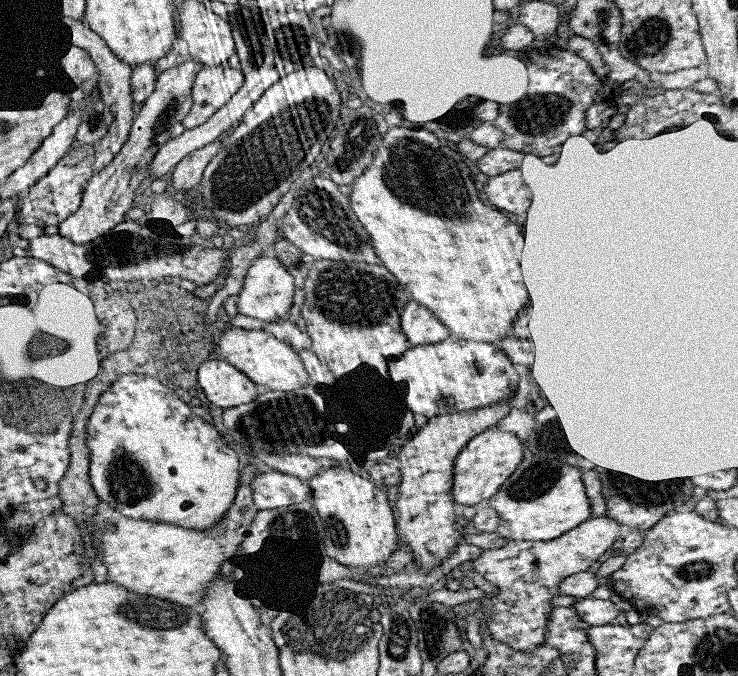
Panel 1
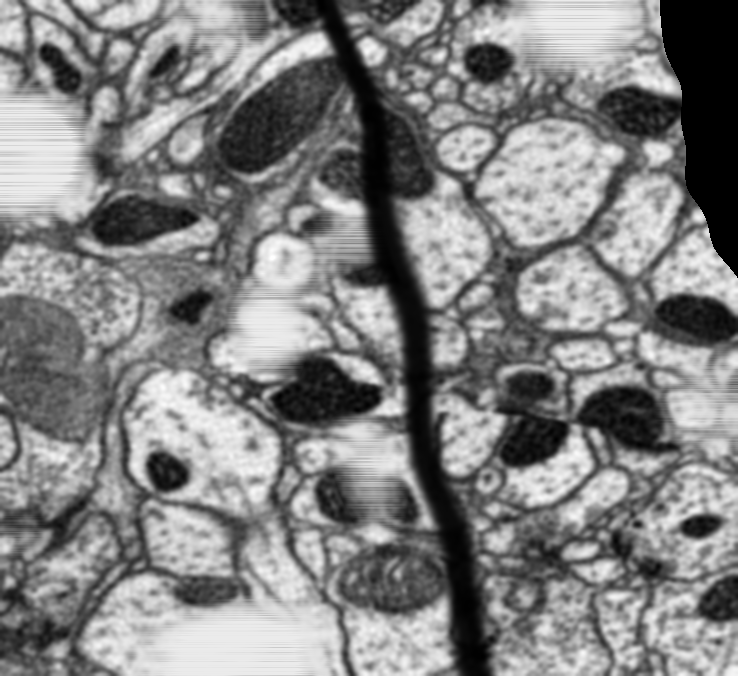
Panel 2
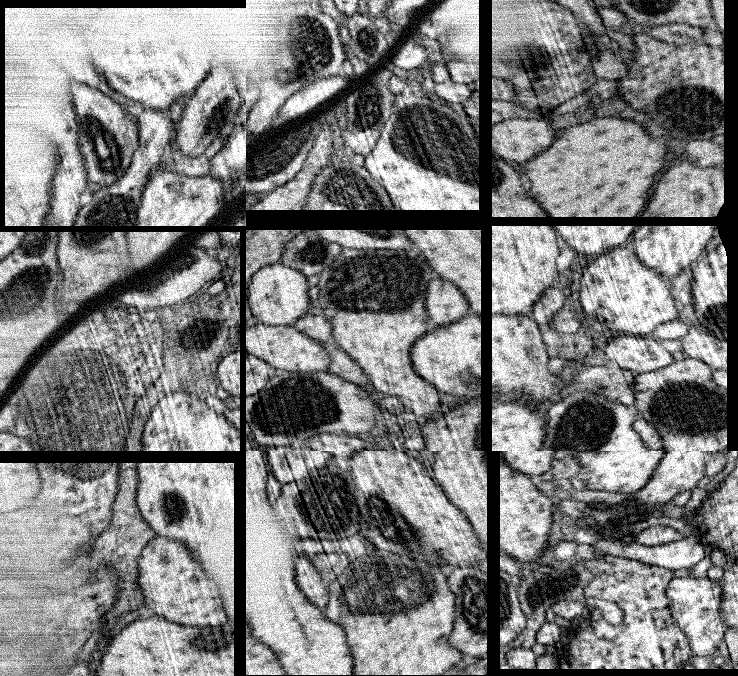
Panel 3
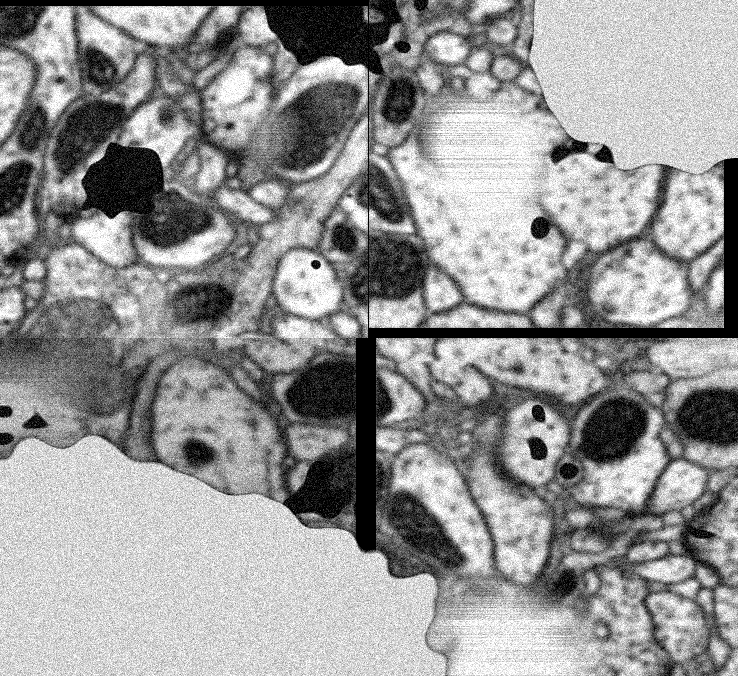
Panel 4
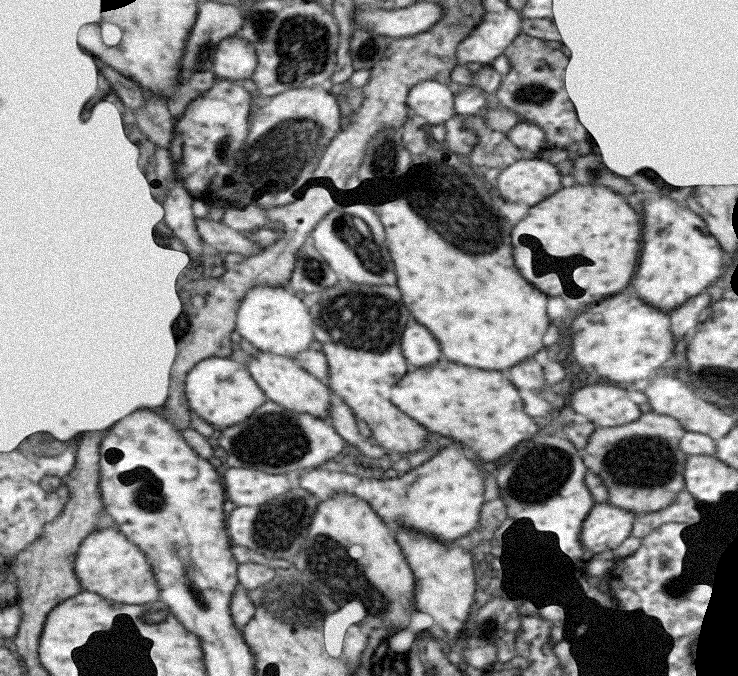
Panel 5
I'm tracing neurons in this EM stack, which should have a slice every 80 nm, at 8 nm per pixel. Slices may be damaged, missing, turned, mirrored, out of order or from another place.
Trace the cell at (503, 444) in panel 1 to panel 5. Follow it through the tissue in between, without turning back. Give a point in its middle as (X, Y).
(443, 496)

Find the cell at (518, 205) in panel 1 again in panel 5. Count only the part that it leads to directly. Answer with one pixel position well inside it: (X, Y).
(529, 183)

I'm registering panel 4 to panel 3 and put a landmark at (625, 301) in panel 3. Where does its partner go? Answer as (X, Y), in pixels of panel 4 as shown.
(630, 295)

